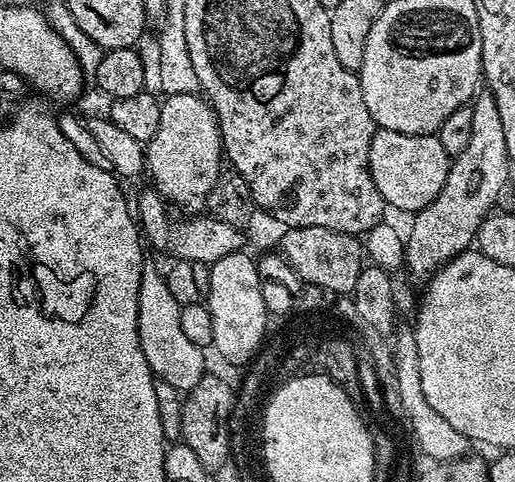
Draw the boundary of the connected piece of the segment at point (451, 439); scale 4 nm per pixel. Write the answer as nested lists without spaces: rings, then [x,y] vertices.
[[[398,321],[393,325],[393,375],[397,378],[397,395],[401,398],[401,407],[409,418],[409,427],[413,430],[413,439],[417,447],[429,458],[429,461],[448,461],[460,459],[470,454],[471,441],[454,429],[441,414],[435,413],[423,397],[423,381],[419,381],[419,353],[415,345],[412,322]]]

